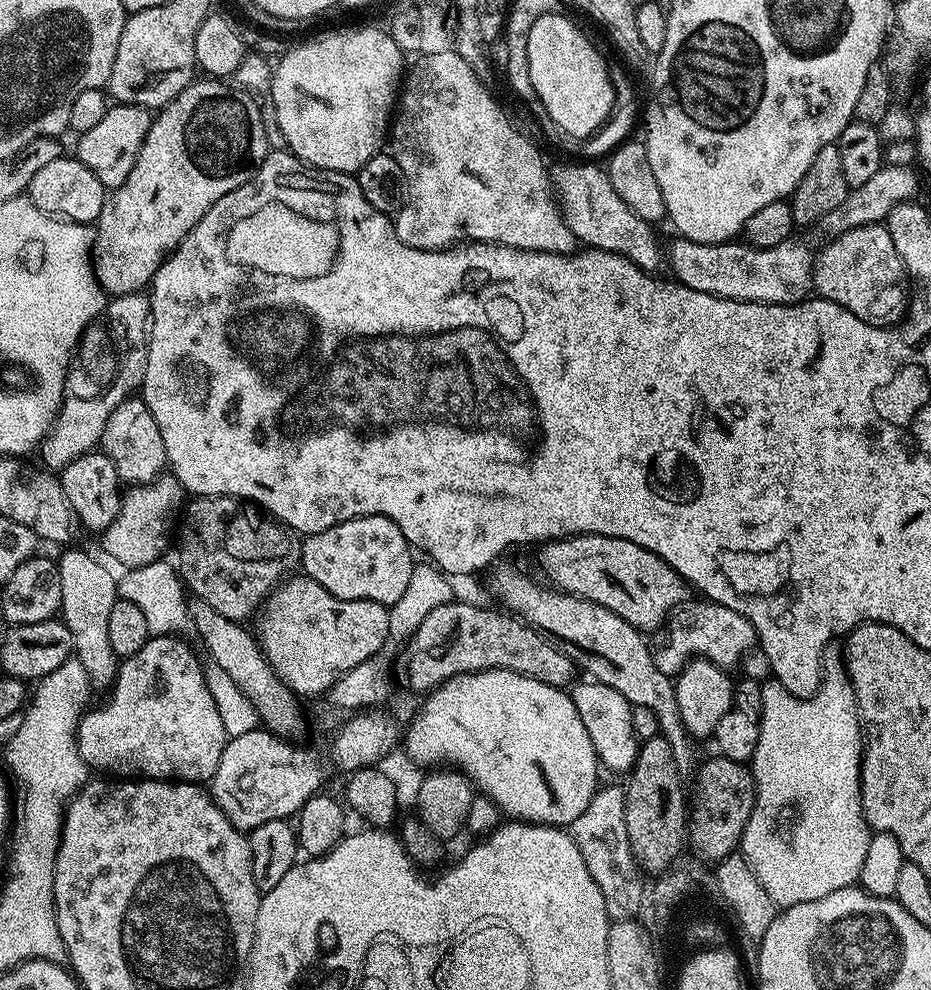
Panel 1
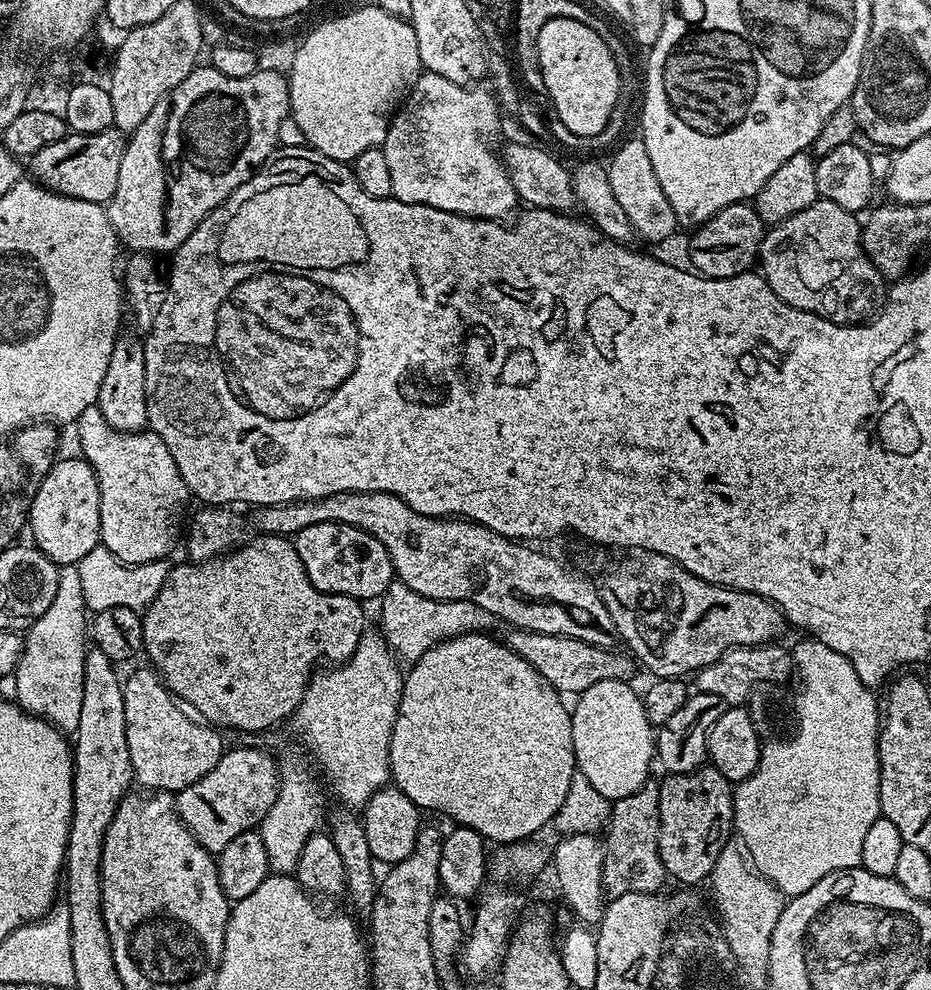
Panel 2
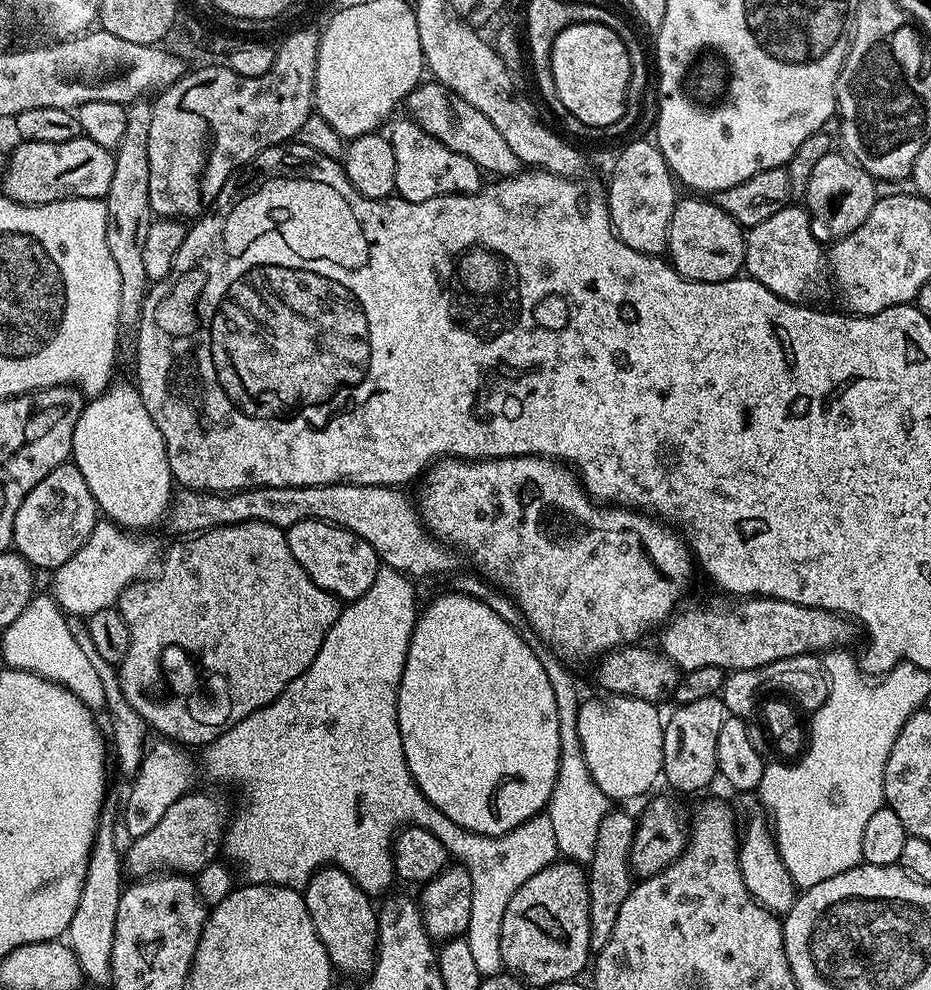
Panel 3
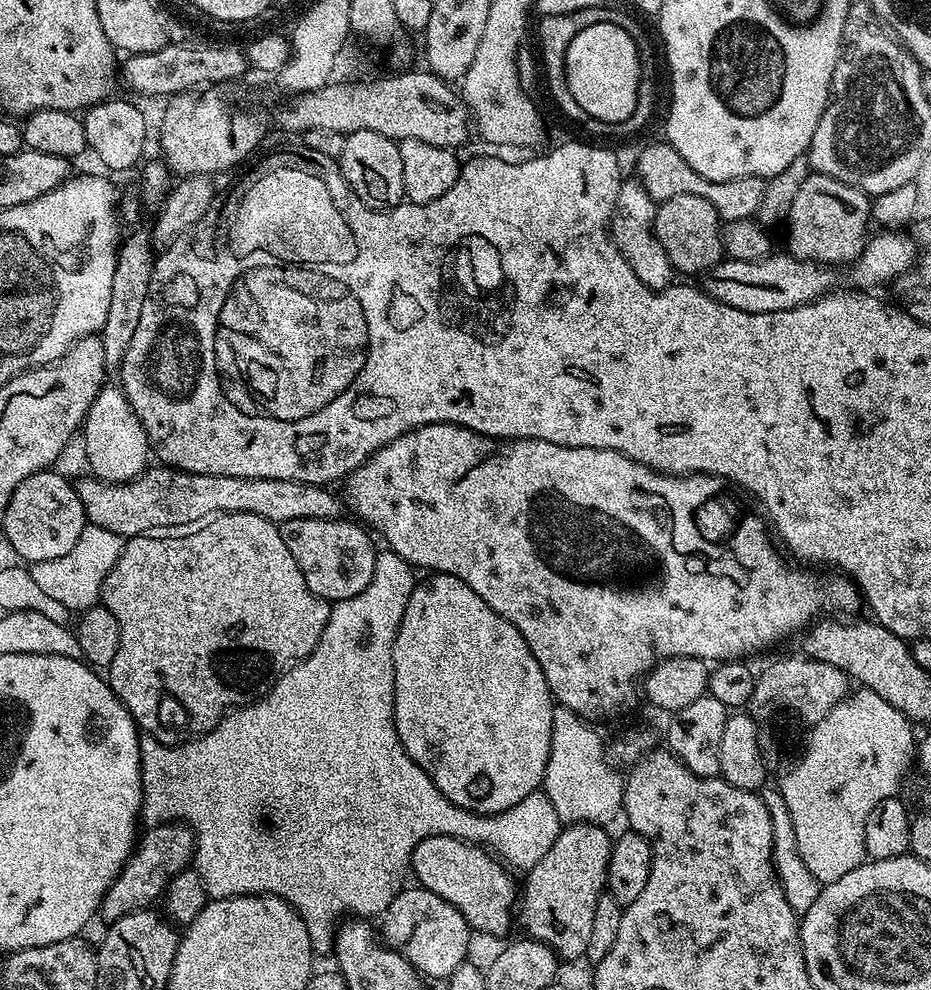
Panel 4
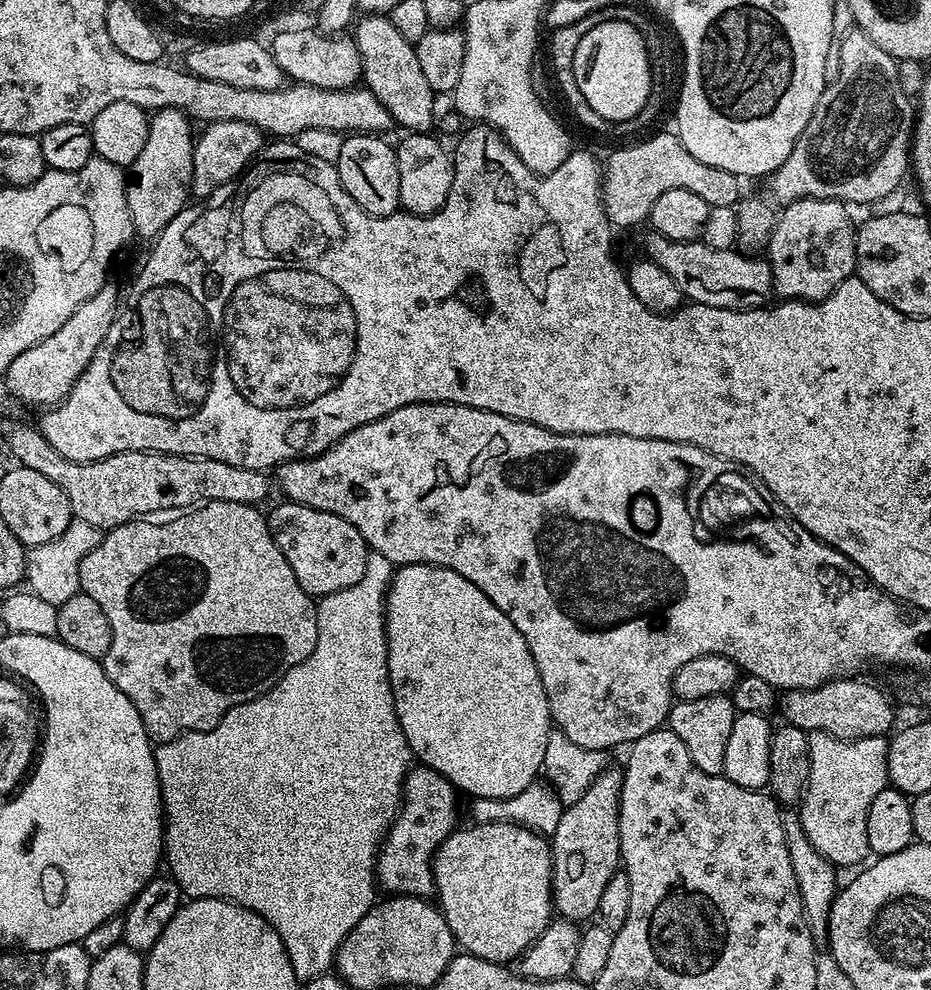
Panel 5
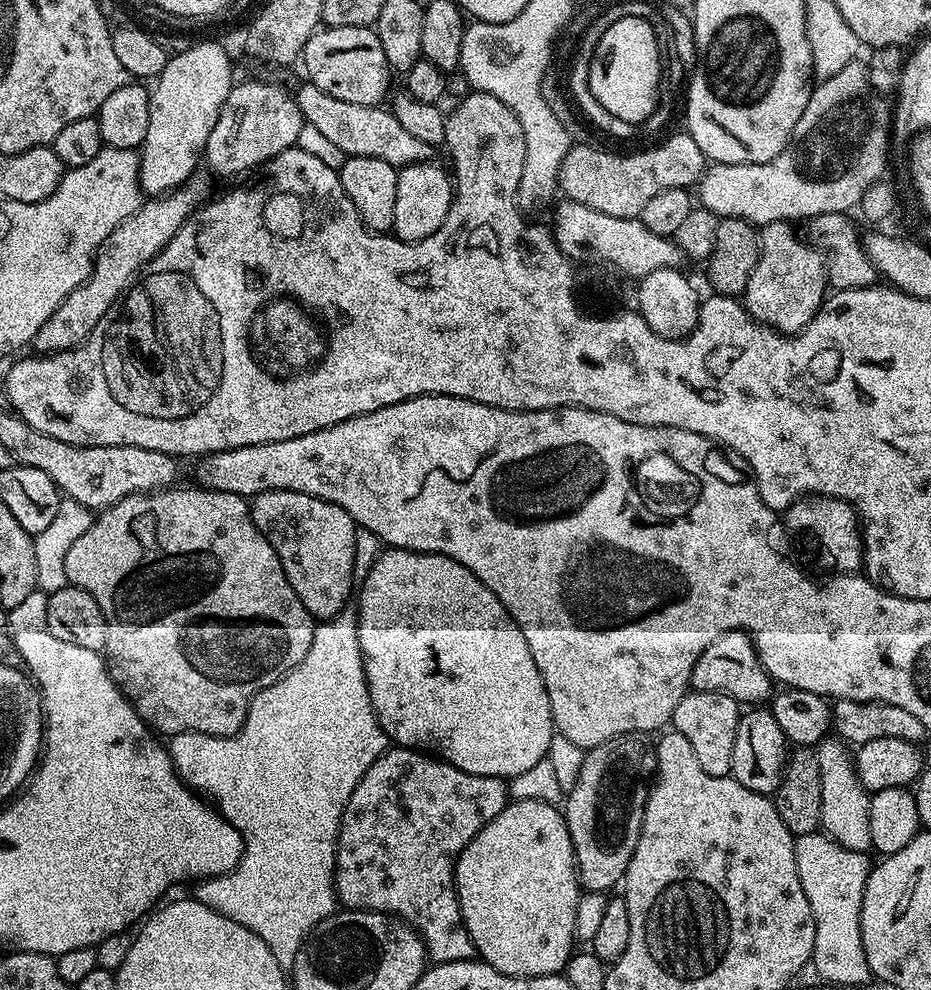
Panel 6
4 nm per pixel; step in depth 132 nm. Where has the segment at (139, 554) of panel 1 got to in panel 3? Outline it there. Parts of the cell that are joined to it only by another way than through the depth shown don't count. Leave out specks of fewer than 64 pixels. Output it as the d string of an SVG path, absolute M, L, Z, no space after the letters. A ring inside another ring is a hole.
M113 382L101 396L93 396L85 403L74 426L70 460L82 470L97 509L117 527L152 530L165 519L174 499L166 442L162 430L154 426L154 418L150 418L135 383Z

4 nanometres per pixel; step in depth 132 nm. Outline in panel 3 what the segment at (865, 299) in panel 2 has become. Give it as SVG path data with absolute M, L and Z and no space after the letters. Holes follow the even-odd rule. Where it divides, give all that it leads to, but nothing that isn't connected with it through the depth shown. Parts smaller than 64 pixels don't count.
M789 206L778 210L778 214L758 222L758 226L747 229L744 237L743 271L752 279L762 282L782 300L804 302L816 288L822 272L822 244L816 239L812 217L807 207ZM821 248L821 252L820 252Z

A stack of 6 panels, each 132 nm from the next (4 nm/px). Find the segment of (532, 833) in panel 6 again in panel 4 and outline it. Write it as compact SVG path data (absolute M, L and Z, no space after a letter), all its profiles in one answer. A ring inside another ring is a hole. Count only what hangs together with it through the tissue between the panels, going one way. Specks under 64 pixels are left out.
M431 836L412 852L410 865L411 875L416 875L415 883L421 888L438 894L438 898L446 898L450 906L454 906L466 918L473 933L485 932L488 936L500 936L511 924L514 924L514 905L518 900L518 884L512 881L512 875L492 854L476 844L467 844L458 838L449 836Z

